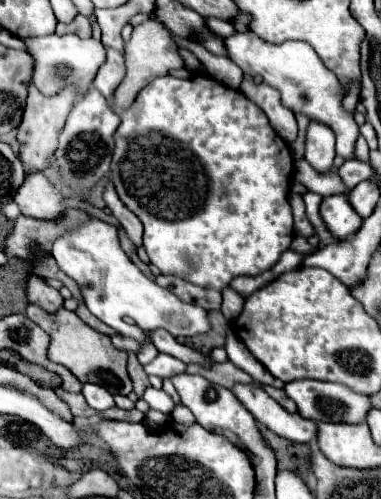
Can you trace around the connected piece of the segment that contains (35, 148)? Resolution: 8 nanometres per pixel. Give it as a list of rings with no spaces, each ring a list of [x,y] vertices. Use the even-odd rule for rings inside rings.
[[[28,85],[28,105],[24,111],[24,119],[18,127],[18,143],[20,143],[20,159],[26,167],[26,171],[38,171],[48,165],[52,159],[52,153],[56,149],[58,133],[64,127],[64,121],[72,109],[72,103],[76,99],[76,93],[72,89],[64,89],[56,97],[44,97],[34,89],[34,85]]]

